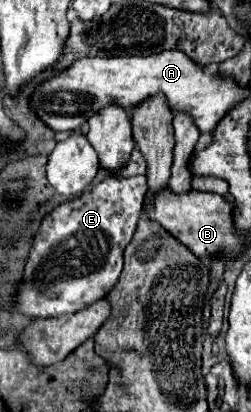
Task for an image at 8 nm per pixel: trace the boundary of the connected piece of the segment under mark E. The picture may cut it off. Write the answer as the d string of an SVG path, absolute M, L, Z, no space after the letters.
M107 176L93 186L93 192L89 190L49 212L33 238L17 310L35 318L51 318L75 314L105 298L121 276L123 250L131 242L143 200L145 176Z

